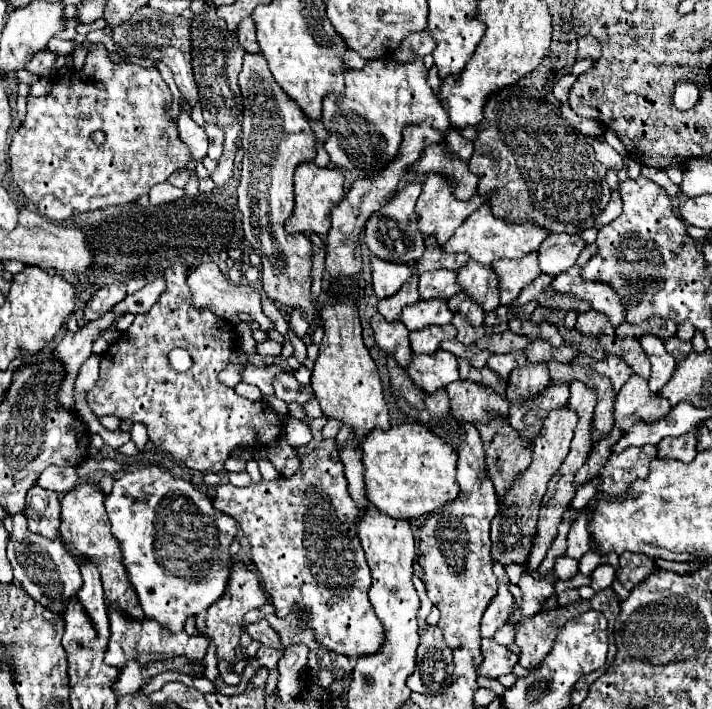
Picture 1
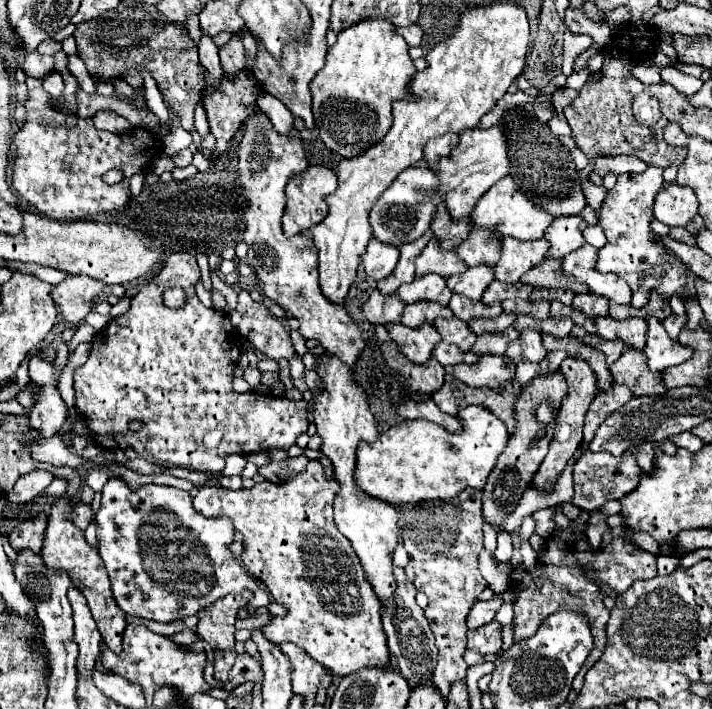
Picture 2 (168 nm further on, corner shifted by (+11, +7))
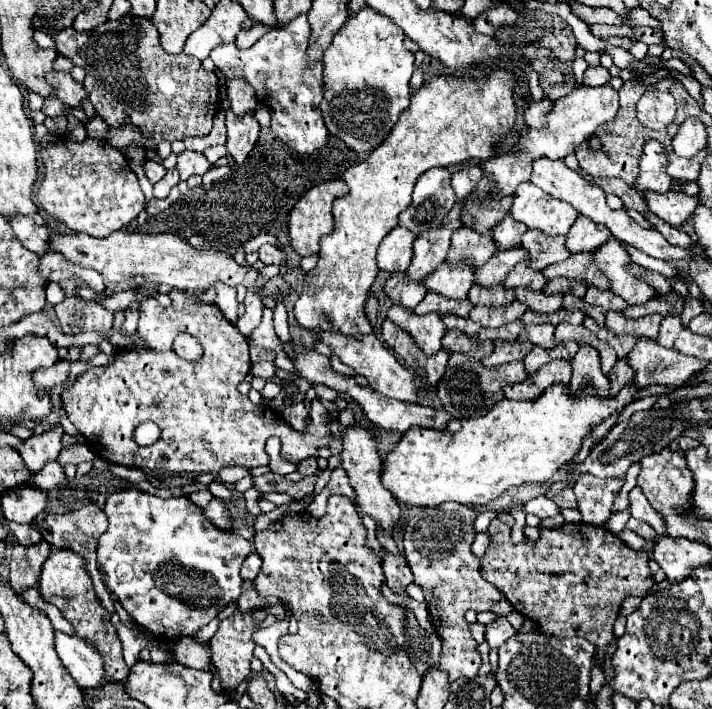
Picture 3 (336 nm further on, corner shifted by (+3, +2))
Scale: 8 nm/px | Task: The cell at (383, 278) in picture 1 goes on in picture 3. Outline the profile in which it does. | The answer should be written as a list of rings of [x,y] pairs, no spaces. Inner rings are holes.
[[[396,226],[380,242],[380,248],[378,248],[378,254],[376,254],[378,268],[384,270],[384,272],[390,272],[390,274],[404,272],[404,268],[408,268],[408,264],[412,262],[414,240],[416,240],[416,236],[412,236],[412,232]]]

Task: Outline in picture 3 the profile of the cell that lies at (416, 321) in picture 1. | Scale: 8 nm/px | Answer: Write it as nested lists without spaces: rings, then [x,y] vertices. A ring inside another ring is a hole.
[[[440,264],[432,276],[426,276],[422,280],[422,286],[428,292],[440,292],[446,298],[452,300],[464,300],[468,296],[468,290],[472,288],[472,272],[474,268],[466,264],[450,266],[450,264]]]

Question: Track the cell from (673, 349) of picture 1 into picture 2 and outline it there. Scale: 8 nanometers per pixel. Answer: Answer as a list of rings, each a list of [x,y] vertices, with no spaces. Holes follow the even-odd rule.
[[[670,315],[668,319],[664,319],[662,323],[664,323],[664,327],[666,327],[666,331],[668,331],[668,335],[672,337],[672,339],[678,339],[678,333],[682,331],[682,327],[684,327],[684,323],[688,321],[688,317],[686,315]]]

